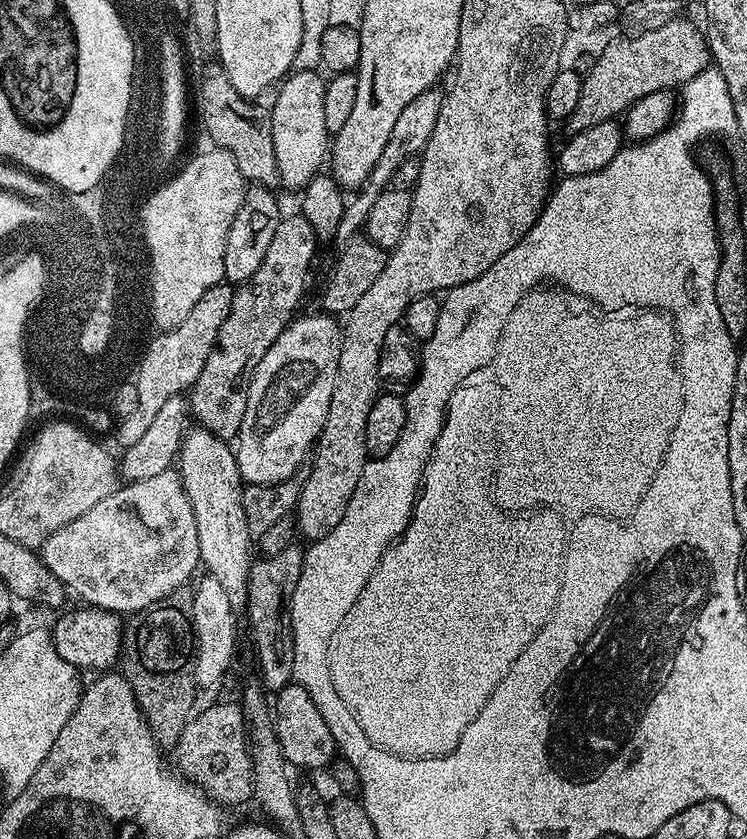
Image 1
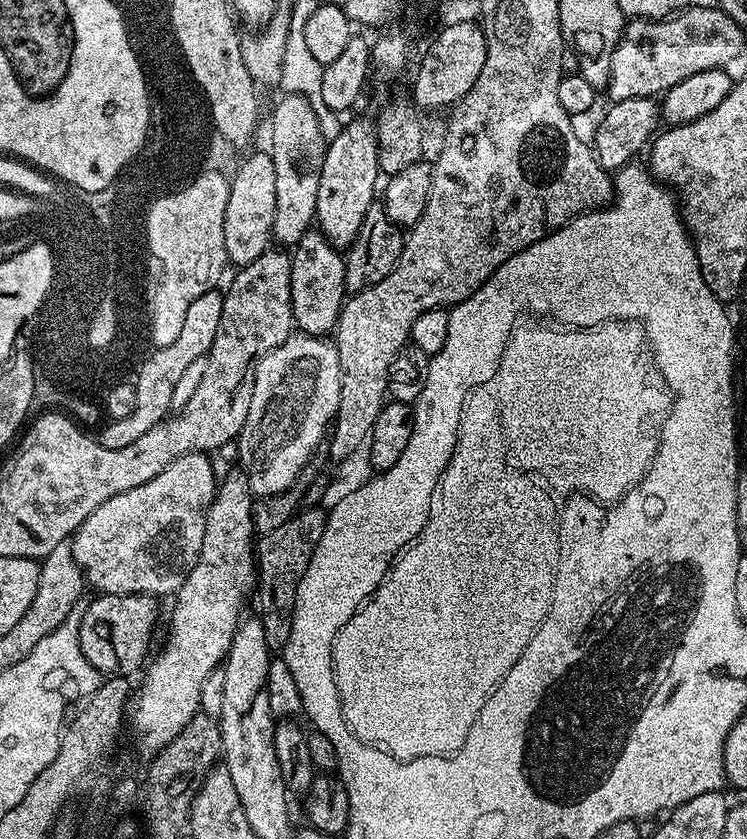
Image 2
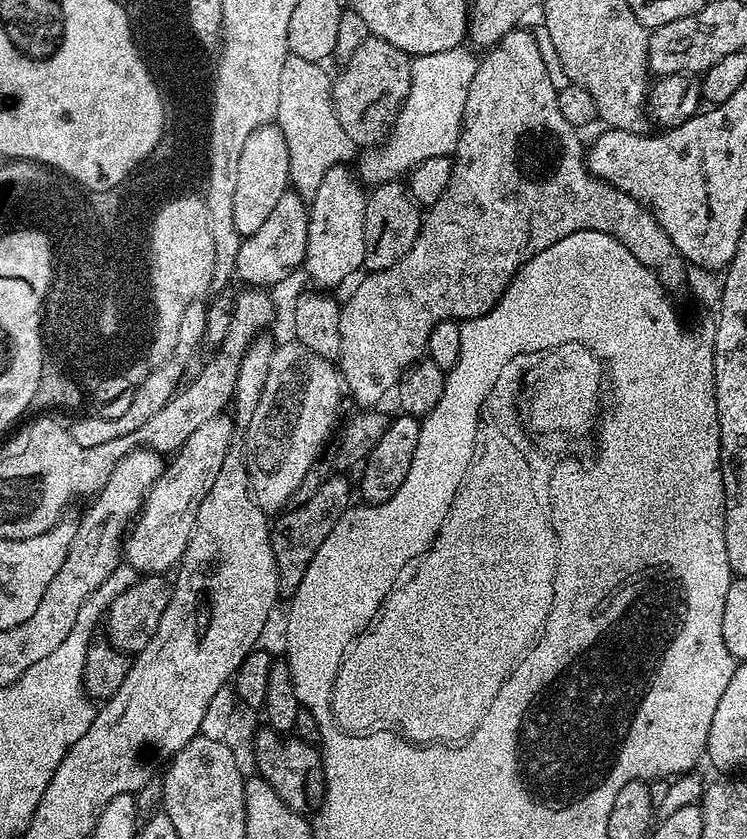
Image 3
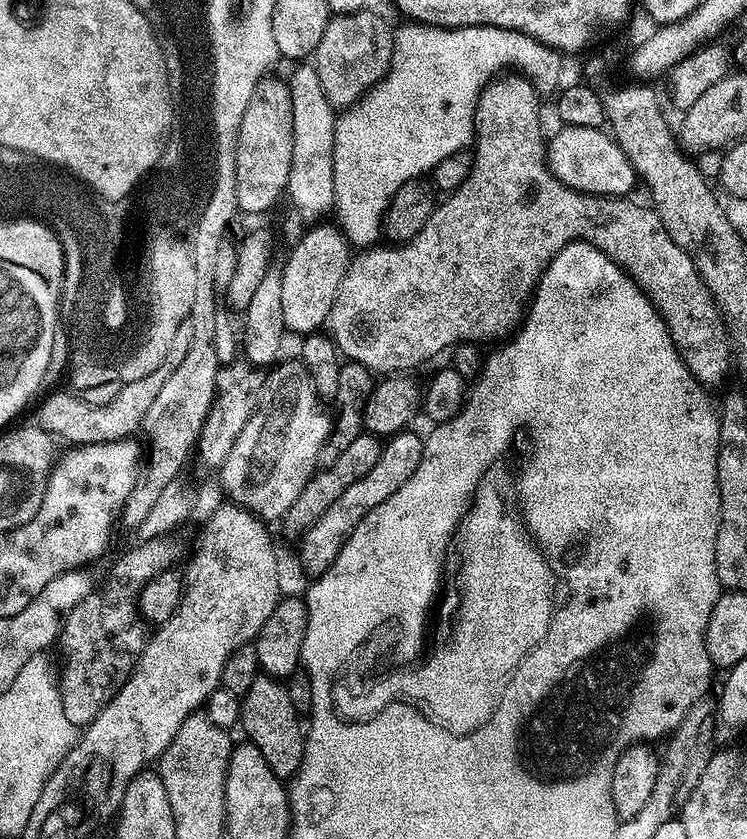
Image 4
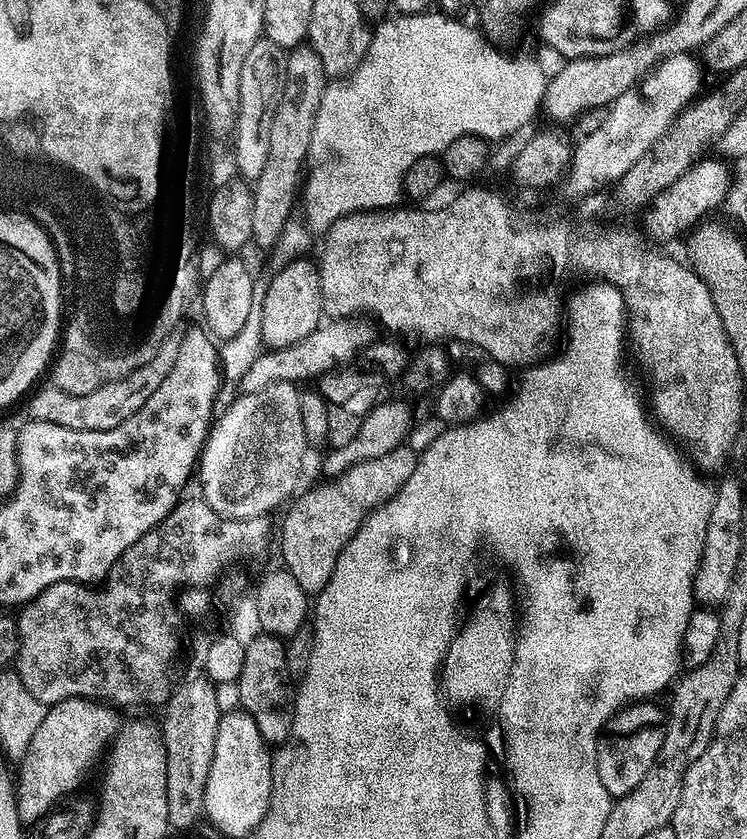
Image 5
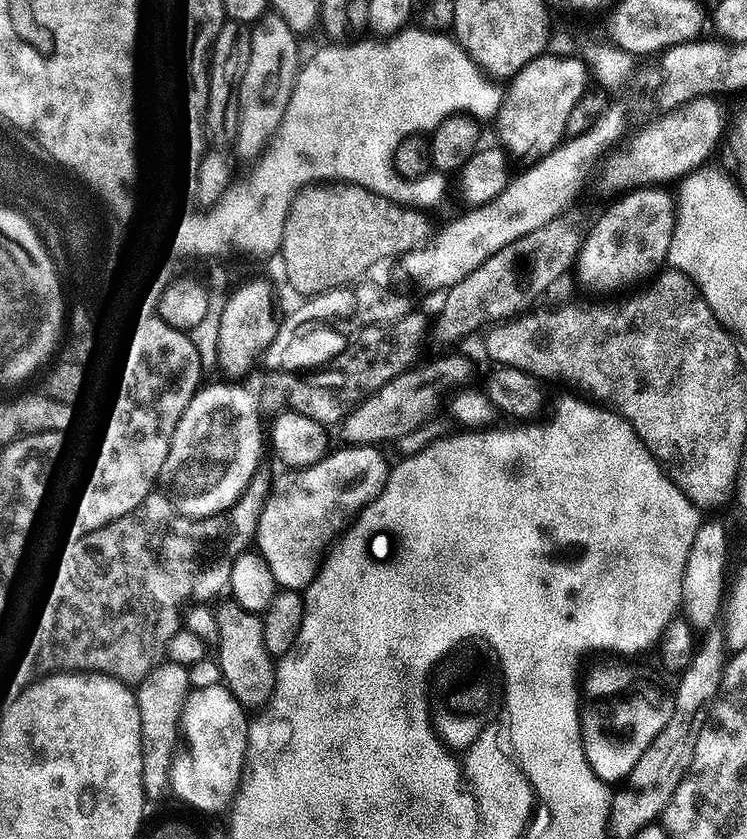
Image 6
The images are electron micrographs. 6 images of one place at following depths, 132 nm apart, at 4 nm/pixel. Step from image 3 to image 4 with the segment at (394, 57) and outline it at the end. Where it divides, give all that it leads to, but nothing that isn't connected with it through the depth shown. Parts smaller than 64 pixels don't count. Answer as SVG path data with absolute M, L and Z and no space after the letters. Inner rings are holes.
M372 11L353 12L351 16L333 15L325 25L323 35L320 36L314 53L314 65L322 90L336 110L347 110L353 104L359 103L392 69L392 57L396 49L393 25L388 25L378 13Z

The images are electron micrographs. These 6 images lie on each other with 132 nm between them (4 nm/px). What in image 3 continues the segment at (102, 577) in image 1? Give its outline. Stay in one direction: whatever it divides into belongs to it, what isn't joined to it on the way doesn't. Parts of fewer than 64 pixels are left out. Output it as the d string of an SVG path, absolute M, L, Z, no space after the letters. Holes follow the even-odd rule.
M224 414L211 416L202 422L202 426L198 426L198 430L194 430L194 434L190 434L190 438L186 438L184 445L174 453L158 482L154 482L145 495L144 505L122 545L123 559L141 573L167 573L167 568L175 569L184 557L198 506L202 506L202 498L210 494L210 486L214 486L214 478L218 478L218 470L222 470L222 462L226 462L226 454L233 447L234 429L226 417Z

